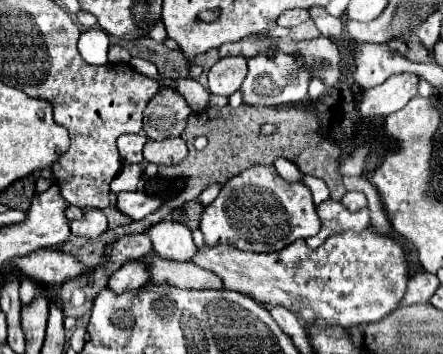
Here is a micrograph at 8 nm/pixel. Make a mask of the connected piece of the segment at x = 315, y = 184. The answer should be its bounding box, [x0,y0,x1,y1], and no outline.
[304,176,328,206]

